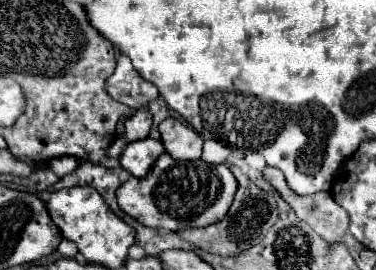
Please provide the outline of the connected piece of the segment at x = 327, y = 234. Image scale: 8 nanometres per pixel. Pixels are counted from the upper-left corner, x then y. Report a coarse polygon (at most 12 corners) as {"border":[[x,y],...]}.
{"border":[[280,169],[264,177],[326,241],[348,231],[348,213],[332,193],[298,195]]}

